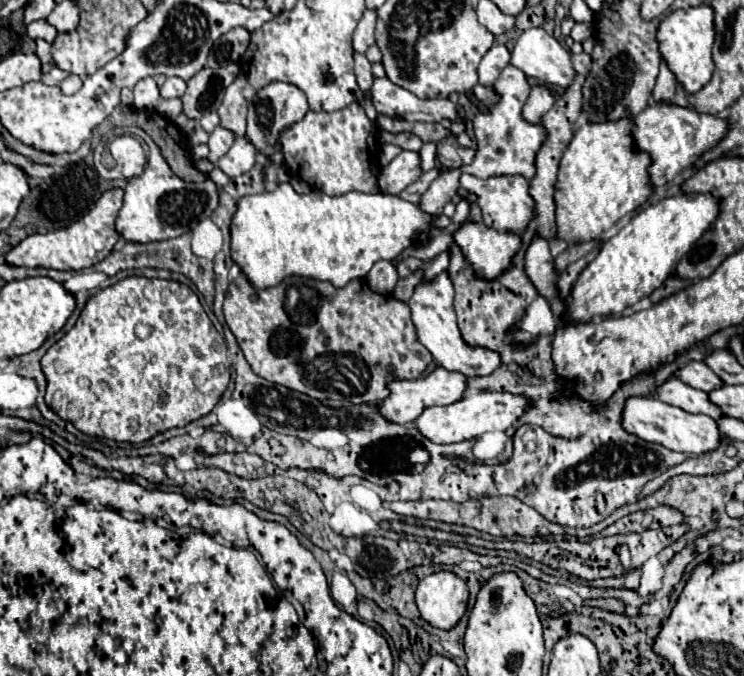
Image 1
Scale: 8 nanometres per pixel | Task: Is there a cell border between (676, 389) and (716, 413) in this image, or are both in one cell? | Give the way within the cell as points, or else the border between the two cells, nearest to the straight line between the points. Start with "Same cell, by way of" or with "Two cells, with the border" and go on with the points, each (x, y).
Same cell, by way of (693, 394)

